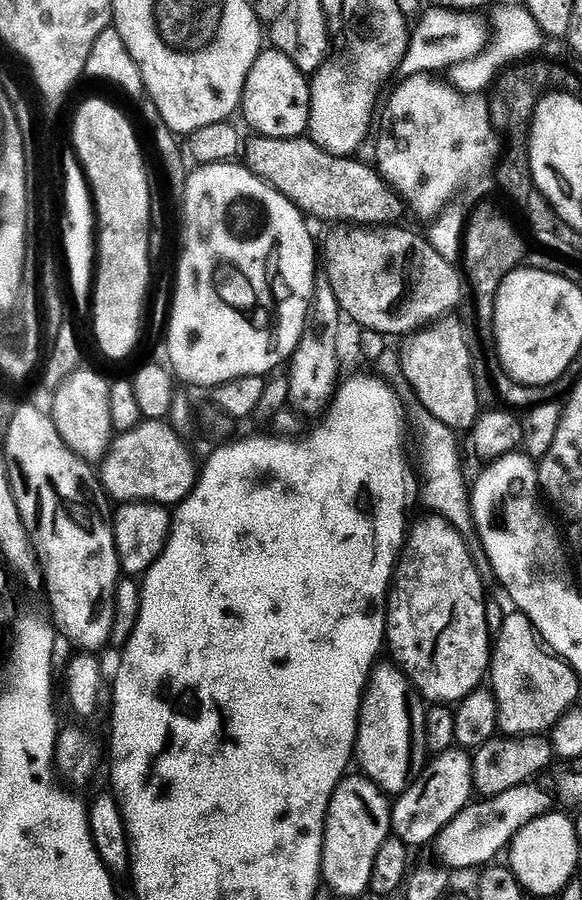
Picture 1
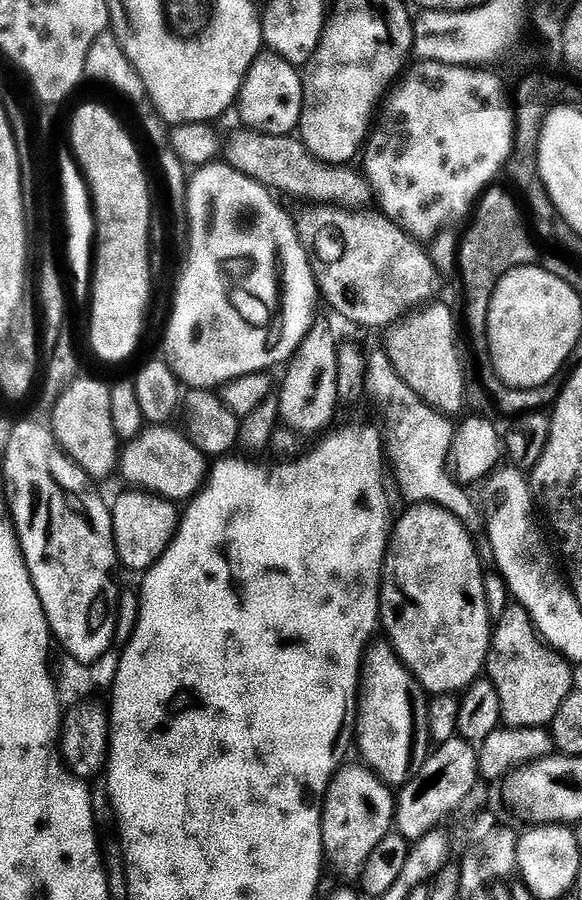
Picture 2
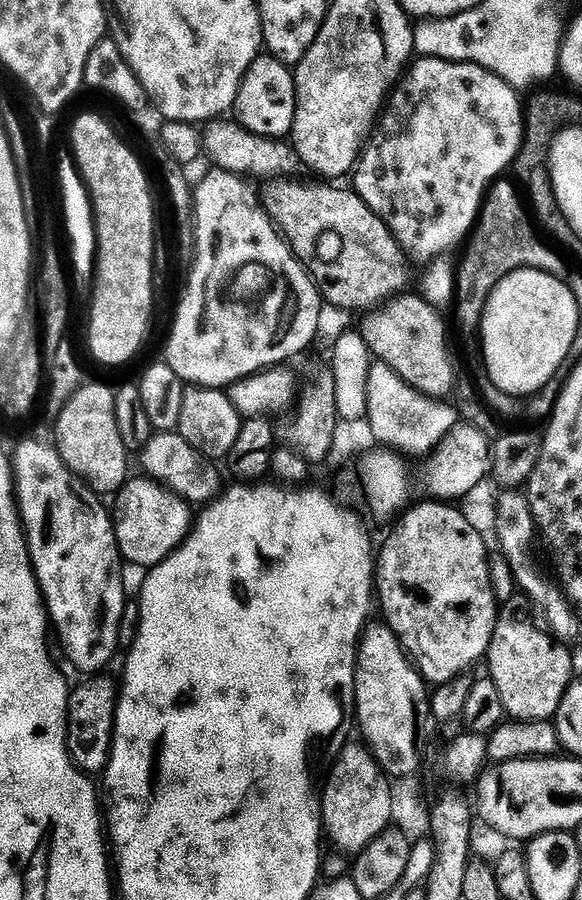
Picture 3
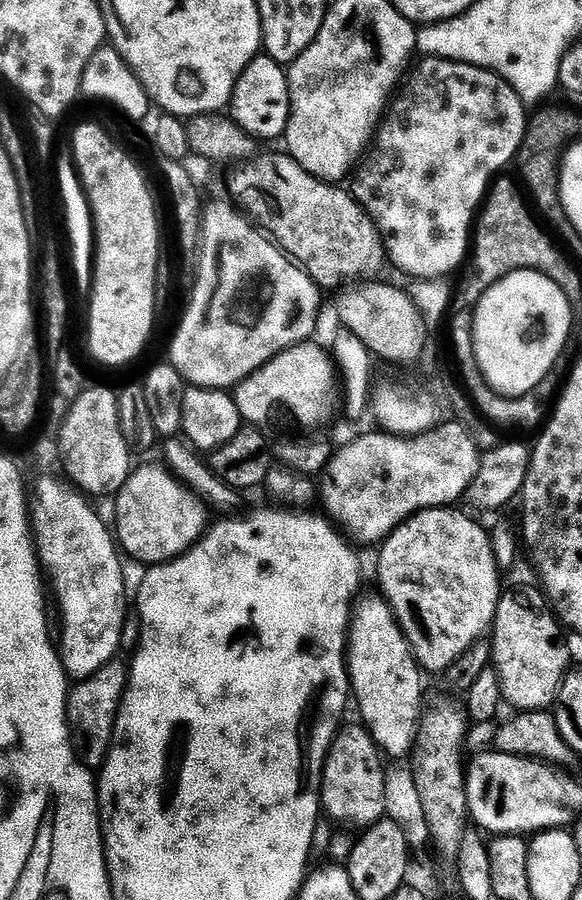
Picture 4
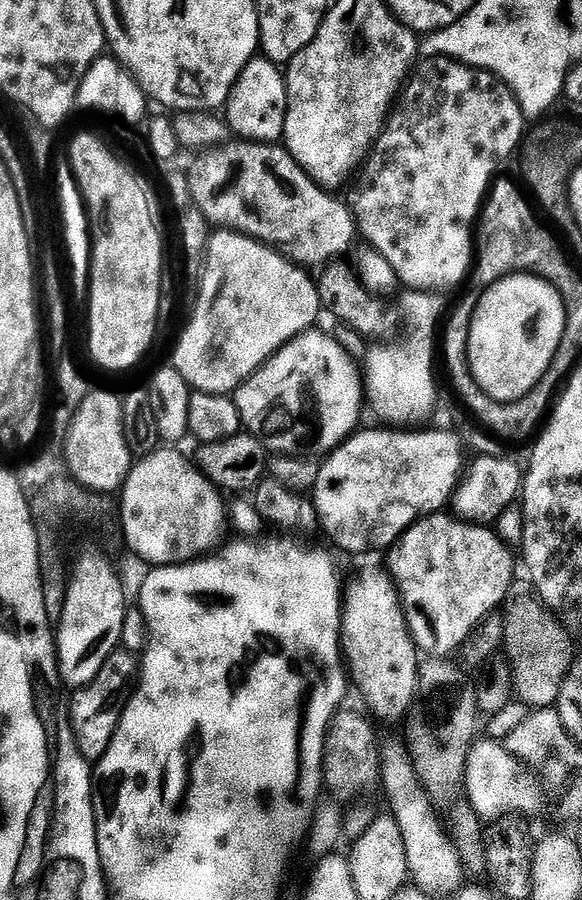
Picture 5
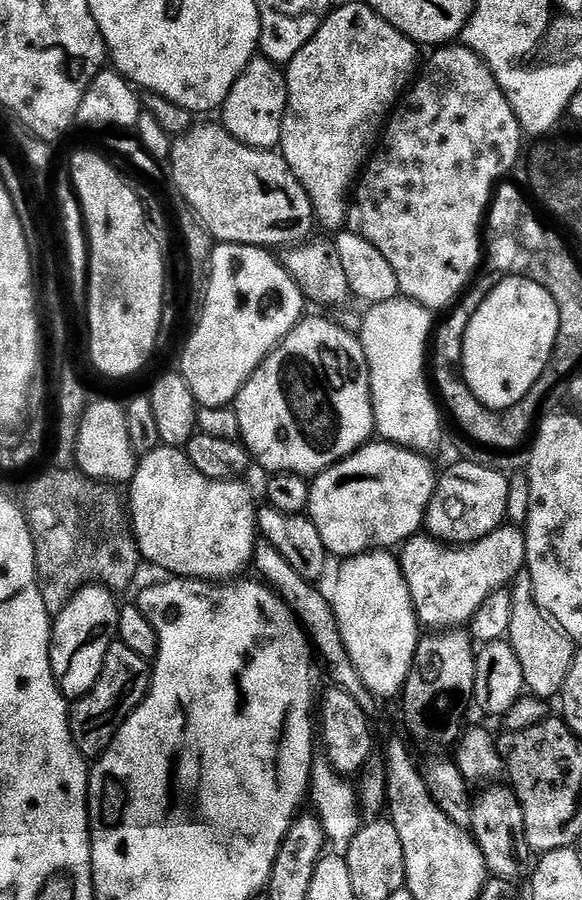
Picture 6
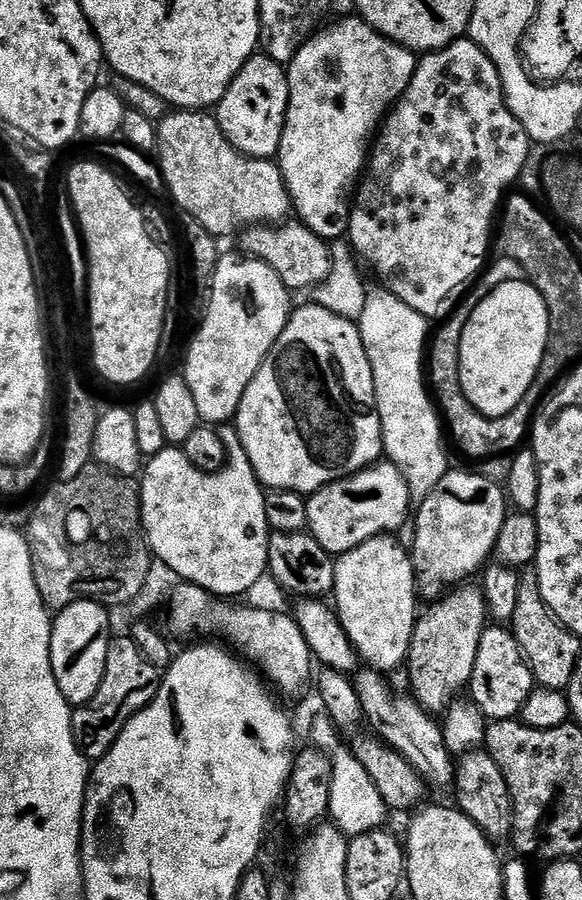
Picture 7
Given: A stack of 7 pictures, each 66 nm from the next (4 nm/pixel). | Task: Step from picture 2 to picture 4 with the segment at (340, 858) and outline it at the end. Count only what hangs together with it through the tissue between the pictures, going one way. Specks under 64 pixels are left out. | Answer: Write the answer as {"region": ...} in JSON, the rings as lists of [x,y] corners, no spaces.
{"region":[[[345,723],[328,747],[328,756],[322,762],[324,781],[320,784],[320,802],[323,811],[334,819],[367,826],[386,816],[386,763],[376,739],[363,723],[355,723]]]}

